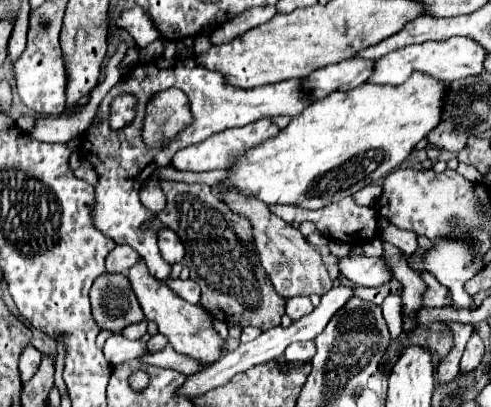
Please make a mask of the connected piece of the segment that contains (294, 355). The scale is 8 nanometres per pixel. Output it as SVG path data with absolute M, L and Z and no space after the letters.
M294 343L284 351L286 361L310 361L314 357L314 343Z

